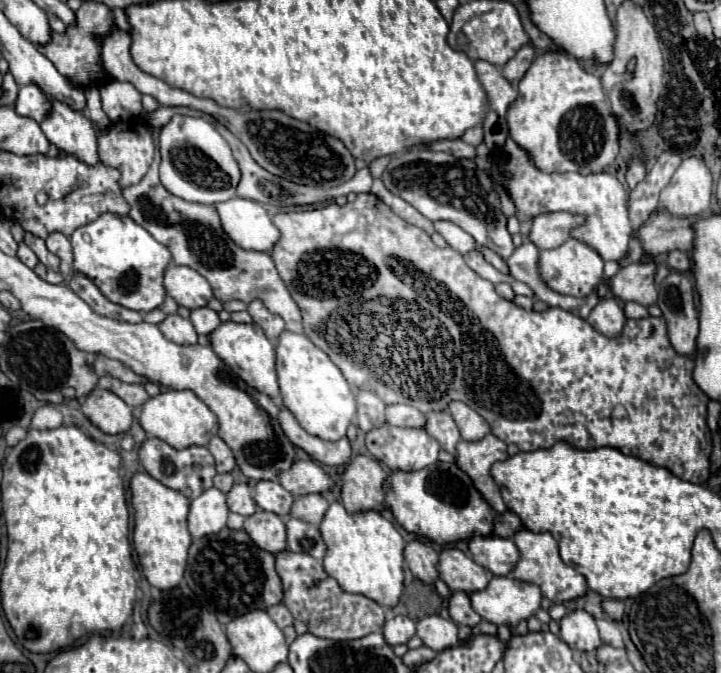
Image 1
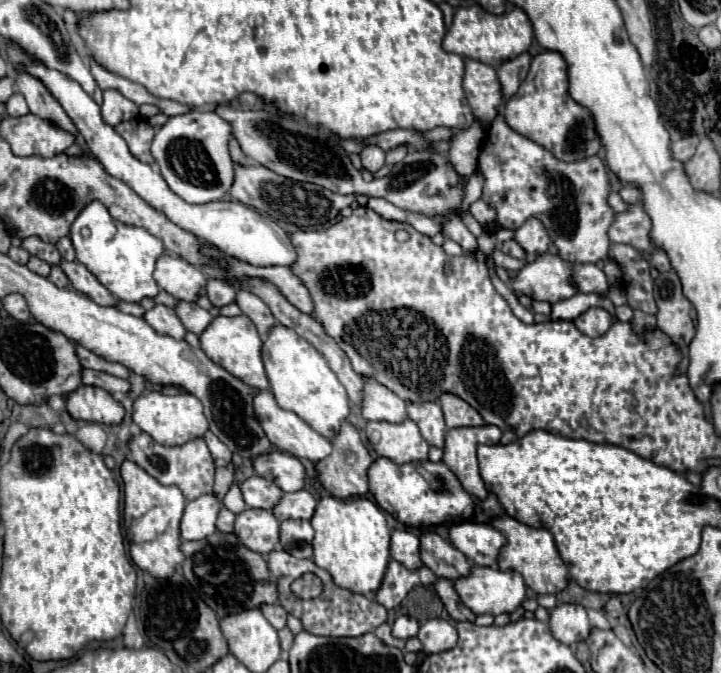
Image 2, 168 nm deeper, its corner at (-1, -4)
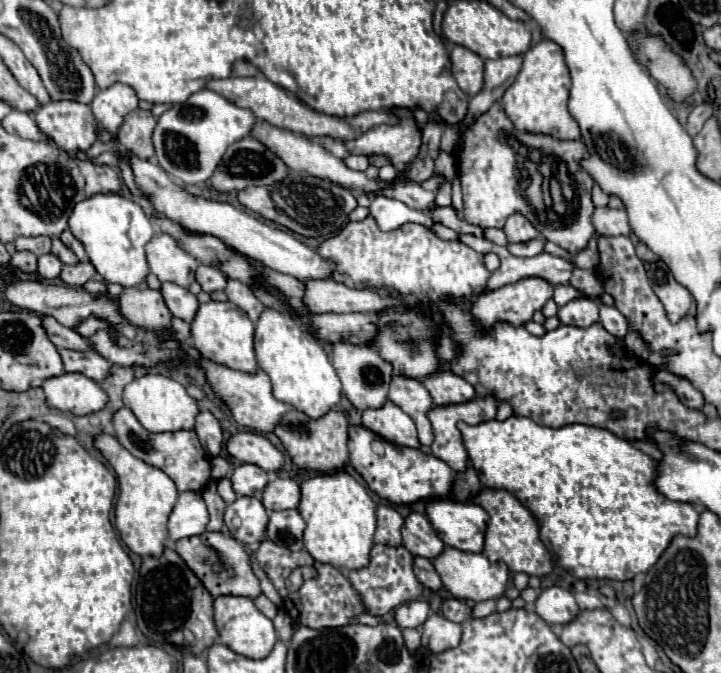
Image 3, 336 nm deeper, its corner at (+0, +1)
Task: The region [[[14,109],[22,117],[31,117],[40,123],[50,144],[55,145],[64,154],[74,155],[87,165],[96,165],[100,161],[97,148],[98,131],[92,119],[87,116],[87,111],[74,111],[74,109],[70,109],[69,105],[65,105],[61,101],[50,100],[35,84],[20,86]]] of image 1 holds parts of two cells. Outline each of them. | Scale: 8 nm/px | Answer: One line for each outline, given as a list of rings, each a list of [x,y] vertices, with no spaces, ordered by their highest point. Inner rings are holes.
[[[35,84],[23,85],[19,88],[14,109],[22,117],[31,117],[41,124],[41,121],[47,117],[49,110],[51,110],[50,98]]]
[[[55,99],[50,100],[50,107],[49,114],[40,124],[50,144],[87,165],[98,164],[98,131],[87,116],[87,111],[74,111],[69,105]]]

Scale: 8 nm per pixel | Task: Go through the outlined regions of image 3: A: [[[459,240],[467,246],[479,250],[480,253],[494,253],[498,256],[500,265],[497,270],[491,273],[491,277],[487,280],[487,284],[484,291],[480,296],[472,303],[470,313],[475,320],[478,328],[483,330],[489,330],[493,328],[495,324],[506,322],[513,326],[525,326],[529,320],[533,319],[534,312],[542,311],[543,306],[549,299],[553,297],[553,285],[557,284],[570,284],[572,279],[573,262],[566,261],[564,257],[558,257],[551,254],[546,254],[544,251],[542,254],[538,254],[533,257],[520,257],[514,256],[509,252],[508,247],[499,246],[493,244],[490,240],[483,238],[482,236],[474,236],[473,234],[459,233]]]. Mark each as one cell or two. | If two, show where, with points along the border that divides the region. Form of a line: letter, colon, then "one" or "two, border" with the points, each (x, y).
A: two, border (552, 285), (541, 277), (523, 277), (483, 293)

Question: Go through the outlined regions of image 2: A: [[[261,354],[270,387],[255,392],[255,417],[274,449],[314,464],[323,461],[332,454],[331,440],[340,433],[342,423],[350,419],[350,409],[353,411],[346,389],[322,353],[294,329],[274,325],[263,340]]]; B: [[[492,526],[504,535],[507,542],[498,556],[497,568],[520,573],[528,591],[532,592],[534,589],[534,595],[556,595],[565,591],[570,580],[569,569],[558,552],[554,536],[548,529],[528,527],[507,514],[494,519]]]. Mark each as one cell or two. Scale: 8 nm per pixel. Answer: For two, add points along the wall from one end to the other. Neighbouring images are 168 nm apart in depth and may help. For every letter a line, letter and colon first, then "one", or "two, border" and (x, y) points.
A: two, border (268, 389), (280, 407), (295, 412), (318, 433), (330, 440)
B: one

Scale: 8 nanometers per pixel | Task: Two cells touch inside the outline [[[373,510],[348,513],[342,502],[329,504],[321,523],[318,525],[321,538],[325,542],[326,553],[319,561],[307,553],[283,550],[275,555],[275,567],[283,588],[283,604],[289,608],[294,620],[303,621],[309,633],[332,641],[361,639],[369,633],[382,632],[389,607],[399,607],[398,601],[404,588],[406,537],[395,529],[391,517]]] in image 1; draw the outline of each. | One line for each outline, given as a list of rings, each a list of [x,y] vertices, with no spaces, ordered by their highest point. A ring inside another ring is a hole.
[[[342,502],[329,504],[321,523],[318,525],[321,538],[325,542],[326,553],[322,559],[325,572],[337,581],[341,589],[348,593],[365,595],[379,603],[385,609],[393,605],[399,607],[398,601],[404,588],[406,537],[395,529],[391,517],[373,510],[348,513]]]
[[[283,550],[275,555],[275,567],[283,588],[283,604],[289,608],[294,620],[303,621],[309,633],[332,641],[361,639],[369,633],[382,632],[387,609],[365,595],[348,593],[330,577],[322,561],[307,553]]]

